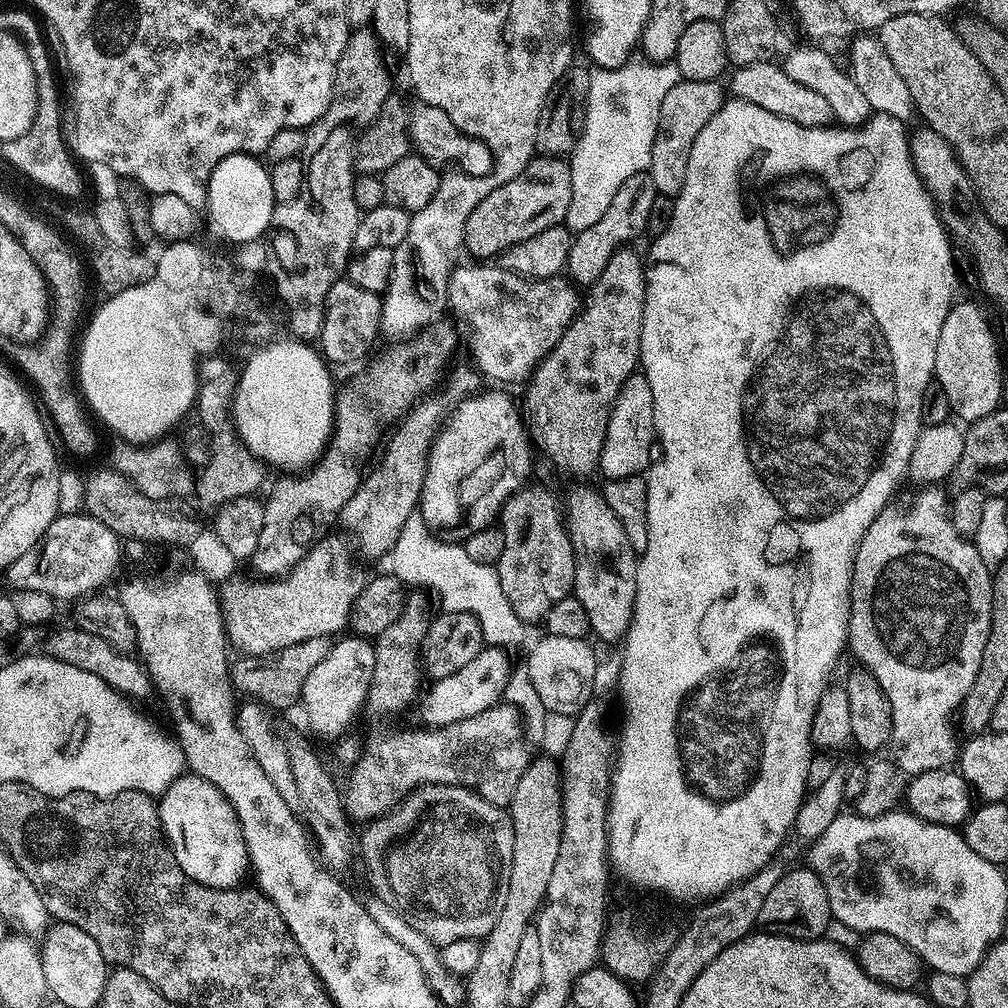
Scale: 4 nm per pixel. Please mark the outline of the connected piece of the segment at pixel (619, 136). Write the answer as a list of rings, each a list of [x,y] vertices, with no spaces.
[[[629,59],[616,67],[597,67],[590,78],[588,109],[580,140],[570,153],[570,210],[566,227],[575,234],[594,226],[614,193],[635,172],[647,172],[654,134],[658,130],[658,110],[662,98],[682,79],[674,62]]]

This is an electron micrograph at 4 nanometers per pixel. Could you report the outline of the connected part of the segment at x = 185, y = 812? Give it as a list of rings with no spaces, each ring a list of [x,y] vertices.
[[[185,774],[159,797],[160,826],[178,866],[193,884],[235,888],[250,868],[248,851],[234,806],[206,778]]]

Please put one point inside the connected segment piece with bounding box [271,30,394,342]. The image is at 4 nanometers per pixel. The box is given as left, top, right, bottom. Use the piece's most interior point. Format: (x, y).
(324, 223)

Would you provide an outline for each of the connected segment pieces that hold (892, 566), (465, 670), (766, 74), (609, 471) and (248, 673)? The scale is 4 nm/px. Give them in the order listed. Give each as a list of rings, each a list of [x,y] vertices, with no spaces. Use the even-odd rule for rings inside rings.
[[[928,486],[923,489],[924,503],[920,508],[908,508],[905,512],[892,512],[885,510],[874,518],[874,522],[865,530],[856,548],[856,557],[852,563],[852,599],[854,611],[848,618],[848,643],[850,652],[857,656],[859,663],[878,678],[878,686],[890,698],[892,703],[892,738],[890,741],[891,759],[901,772],[909,777],[917,776],[930,770],[948,768],[957,759],[958,742],[956,744],[956,732],[952,729],[952,716],[960,711],[960,705],[964,703],[966,694],[970,694],[970,686],[974,686],[974,678],[978,675],[978,666],[982,662],[982,650],[986,650],[988,631],[990,630],[990,610],[992,609],[992,572],[986,563],[985,557],[977,550],[971,539],[959,536],[954,530],[951,519],[940,507],[945,507],[939,487]]]
[[[485,646],[480,649],[480,652],[478,655],[473,658],[470,662],[466,662],[466,666],[462,666],[462,670],[458,670],[454,674],[450,674],[446,678],[442,678],[441,680],[435,681],[431,686],[433,687],[432,689],[425,691],[422,696],[422,704],[424,700],[424,706],[421,708],[420,712],[421,714],[427,719],[425,720],[429,725],[432,726],[439,726],[441,724],[453,724],[454,722],[461,720],[462,718],[470,718],[474,714],[482,714],[482,710],[486,710],[487,708],[493,708],[496,704],[501,703],[502,697],[500,696],[504,692],[504,687],[507,686],[508,684],[508,675],[511,674],[512,668],[510,665],[508,665],[508,656],[509,654],[503,647],[497,647],[497,646]]]
[[[763,60],[736,68],[733,73],[730,92],[735,99],[754,102],[754,106],[762,106],[762,110],[770,110],[770,114],[785,116],[807,128],[827,128],[835,121],[836,115],[834,110],[830,110],[826,98],[819,96],[815,90],[810,90],[810,86],[794,82],[794,78],[790,78],[790,74],[786,74],[779,63]]]
[[[642,374],[630,375],[624,379],[624,384],[616,394],[616,401],[608,412],[599,471],[604,471],[603,475],[609,480],[641,475],[653,463],[655,435],[654,394],[650,390],[650,382]]]
[[[319,636],[318,638],[306,638],[306,642],[294,642],[294,646],[265,651],[265,656],[241,655],[239,657],[241,660],[237,664],[235,661],[230,668],[232,687],[237,693],[245,692],[245,697],[272,710],[273,708],[292,708],[295,704],[297,707],[301,703],[302,686],[310,670],[314,670],[314,666],[318,666],[318,662],[326,658],[332,645],[333,641],[329,637]]]

